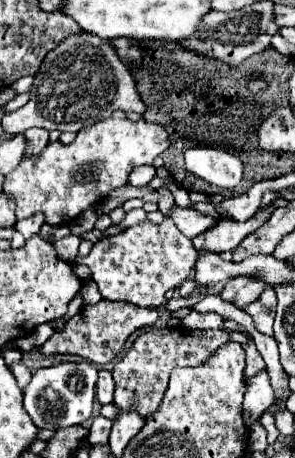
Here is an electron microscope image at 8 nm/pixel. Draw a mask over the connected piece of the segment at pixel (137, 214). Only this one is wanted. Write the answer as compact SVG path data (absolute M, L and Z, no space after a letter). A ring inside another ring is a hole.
M143 208L131 210L125 216L125 226L135 226L135 224L143 224L143 222L147 222L147 212Z

